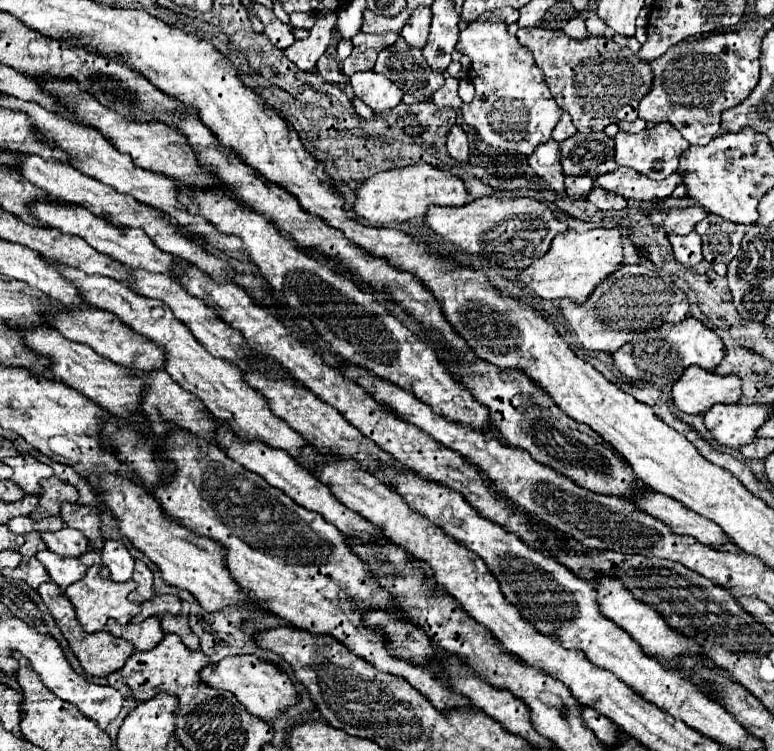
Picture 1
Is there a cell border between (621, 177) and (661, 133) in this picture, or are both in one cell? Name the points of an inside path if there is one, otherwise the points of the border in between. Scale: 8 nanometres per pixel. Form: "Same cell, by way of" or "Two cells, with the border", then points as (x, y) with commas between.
Two cells, with the border (618, 166), (636, 169), (639, 173), (655, 181), (662, 181), (678, 170)

